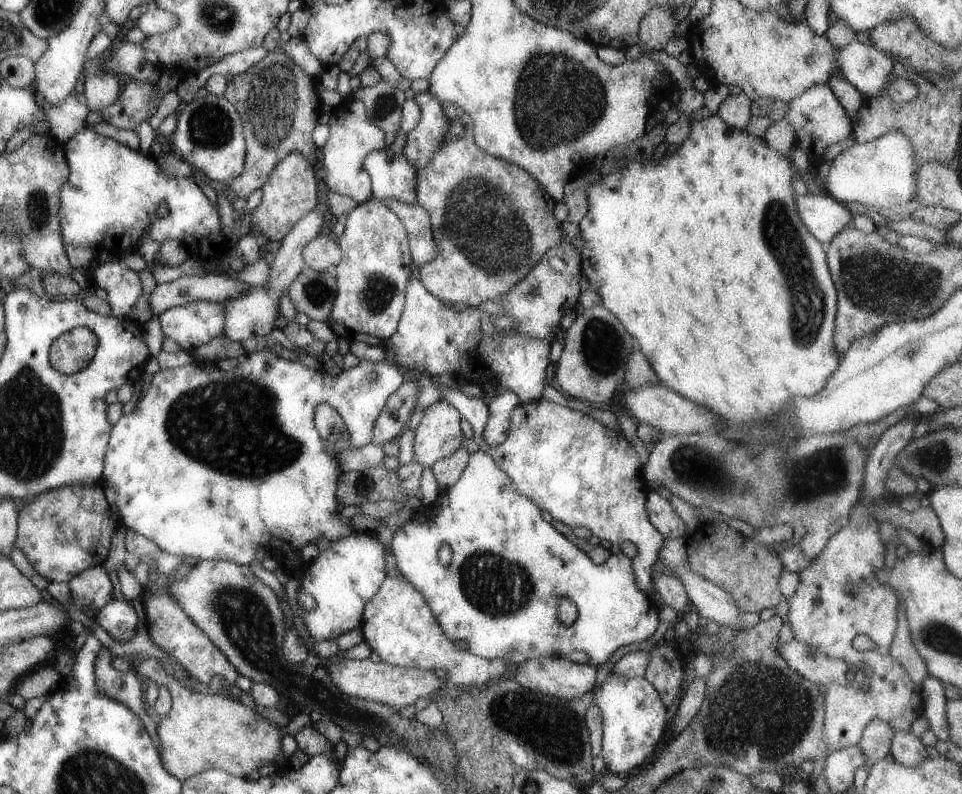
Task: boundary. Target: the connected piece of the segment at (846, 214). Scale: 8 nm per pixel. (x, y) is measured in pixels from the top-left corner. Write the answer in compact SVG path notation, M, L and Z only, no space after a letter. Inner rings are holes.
M824 191L819 195L796 194L795 201L804 226L820 244L830 244L838 233L853 226L854 215L847 205Z

